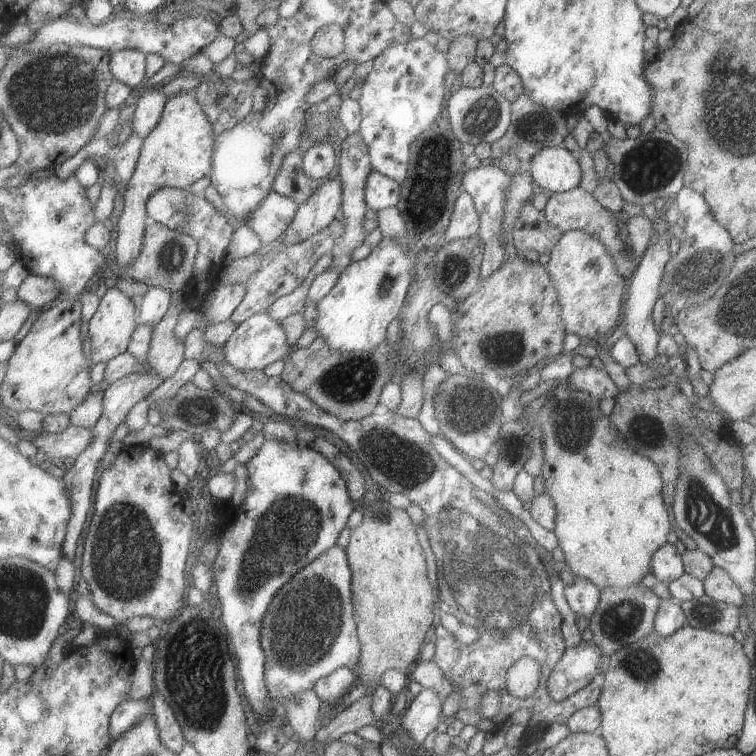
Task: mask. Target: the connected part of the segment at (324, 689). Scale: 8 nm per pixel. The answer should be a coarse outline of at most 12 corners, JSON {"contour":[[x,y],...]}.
{"contour":[[339,668],[320,679],[315,689],[335,708],[352,692],[360,676]]}

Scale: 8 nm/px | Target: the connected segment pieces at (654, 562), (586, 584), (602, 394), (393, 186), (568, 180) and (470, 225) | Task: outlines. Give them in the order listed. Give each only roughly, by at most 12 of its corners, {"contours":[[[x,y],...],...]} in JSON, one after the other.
{"contours":[[[676,545],[654,551],[651,573],[669,584],[685,573]],[[582,577],[564,588],[564,596],[577,616],[594,614],[601,589]],[[575,368],[574,388],[596,400],[615,398],[618,386],[606,371]],[[374,171],[367,200],[378,212],[398,207],[402,184]],[[542,148],[526,167],[550,194],[582,180],[577,154]],[[464,190],[445,244],[479,234],[474,197]]]}

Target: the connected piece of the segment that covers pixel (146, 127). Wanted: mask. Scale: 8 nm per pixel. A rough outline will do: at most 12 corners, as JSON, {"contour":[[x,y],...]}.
{"contour":[[150,87],[139,102],[133,134],[148,138],[162,122],[170,98]]}

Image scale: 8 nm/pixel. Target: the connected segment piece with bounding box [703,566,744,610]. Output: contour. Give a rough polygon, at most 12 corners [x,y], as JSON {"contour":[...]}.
{"contour":[[714,567],[703,580],[711,599],[744,604],[742,590],[726,570]]}

